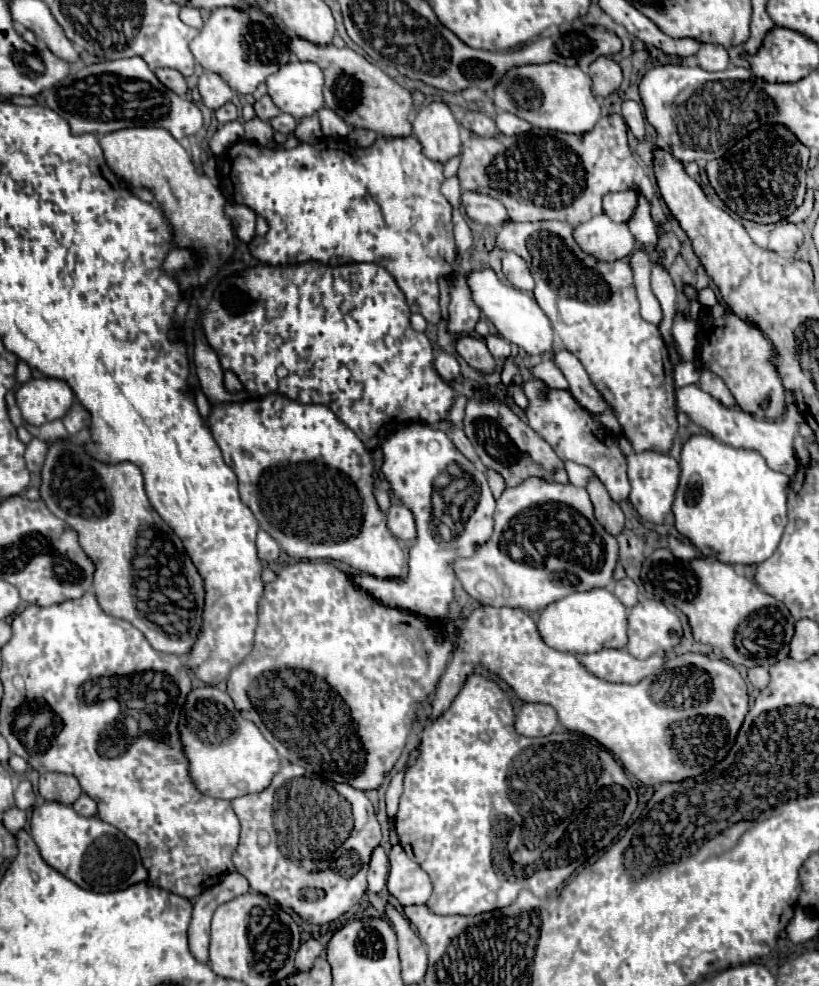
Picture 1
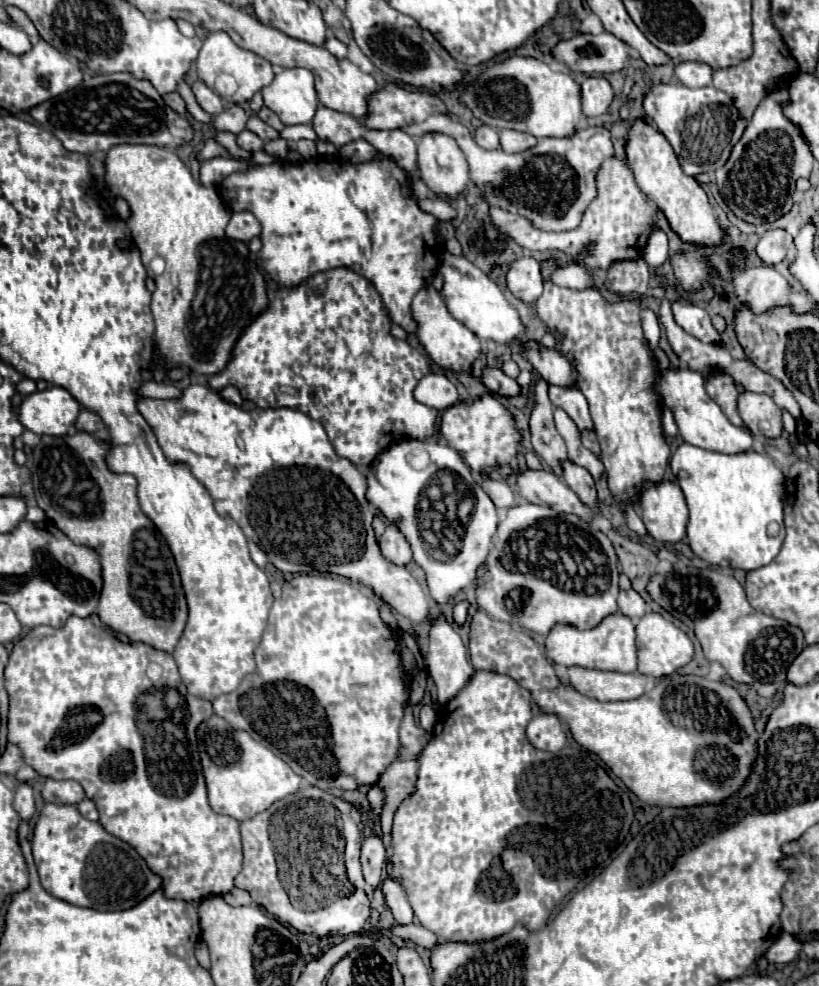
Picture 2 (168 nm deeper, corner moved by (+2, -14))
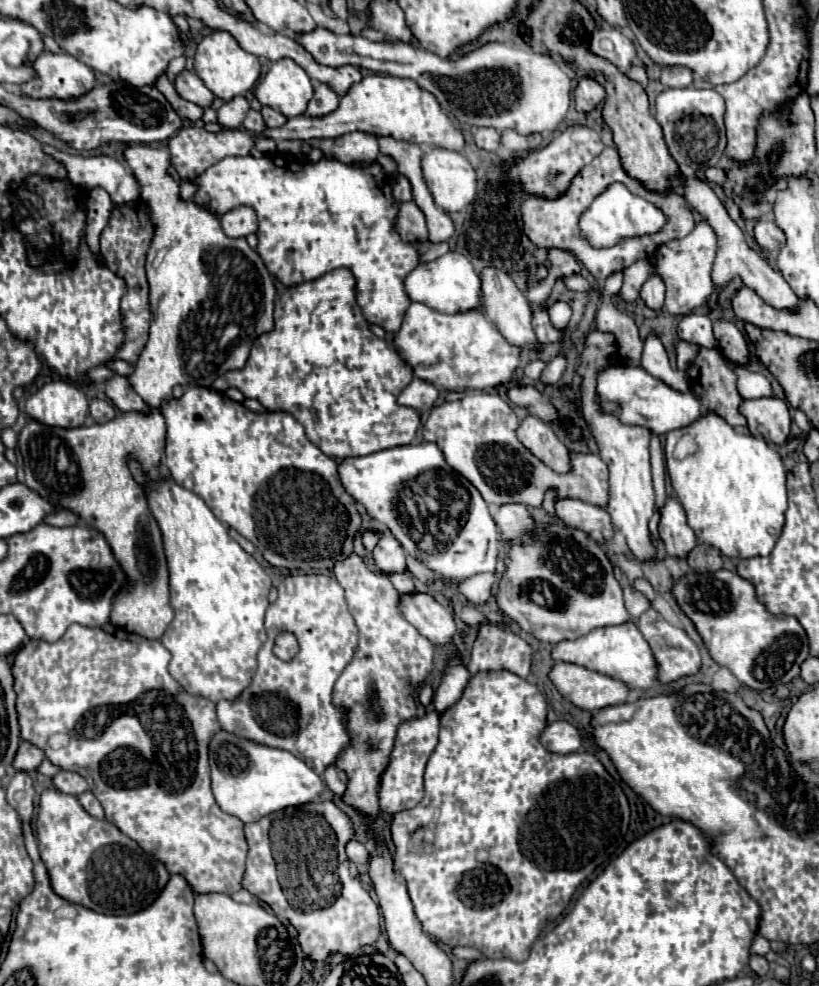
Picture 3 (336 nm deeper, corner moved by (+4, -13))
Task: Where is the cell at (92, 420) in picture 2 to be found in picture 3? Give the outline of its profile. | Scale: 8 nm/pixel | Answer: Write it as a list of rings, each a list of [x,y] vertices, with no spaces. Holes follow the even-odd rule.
[[[94,398],[94,400],[90,402],[90,418],[94,418],[94,422],[102,424],[102,422],[112,420],[114,416],[116,416],[116,408],[114,408],[110,402],[98,400],[98,398]]]

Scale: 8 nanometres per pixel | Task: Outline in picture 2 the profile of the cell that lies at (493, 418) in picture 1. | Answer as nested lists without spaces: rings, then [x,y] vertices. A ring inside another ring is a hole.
[[[546,469],[518,471],[514,477],[514,491],[528,503],[552,507],[558,513],[574,513],[584,521],[594,517],[592,509],[584,505],[578,495],[554,473]]]

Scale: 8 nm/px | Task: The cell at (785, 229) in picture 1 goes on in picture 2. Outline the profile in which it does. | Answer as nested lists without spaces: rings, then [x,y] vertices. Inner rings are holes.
[[[768,229],[762,235],[762,239],[756,247],[756,253],[766,265],[776,265],[786,259],[792,243],[794,243],[792,235],[786,233],[784,229]]]

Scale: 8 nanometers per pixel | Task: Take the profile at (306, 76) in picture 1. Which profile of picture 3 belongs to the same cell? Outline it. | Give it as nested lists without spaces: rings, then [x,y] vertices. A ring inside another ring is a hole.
[[[290,58],[278,60],[256,86],[256,98],[262,106],[270,106],[284,116],[300,116],[314,94],[308,74]]]

